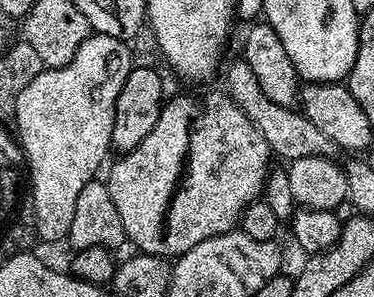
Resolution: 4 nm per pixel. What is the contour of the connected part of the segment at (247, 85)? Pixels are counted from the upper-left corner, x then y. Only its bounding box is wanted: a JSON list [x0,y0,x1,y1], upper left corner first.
[225,60,340,163]

